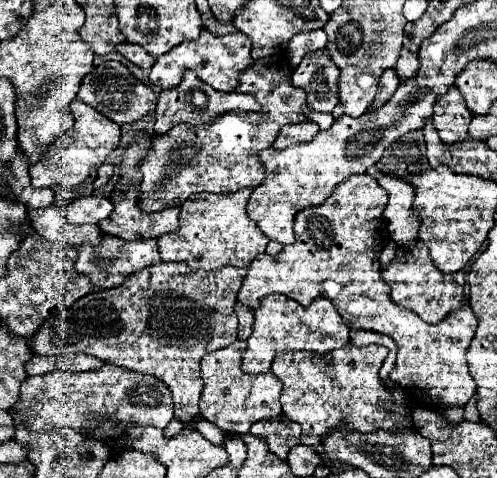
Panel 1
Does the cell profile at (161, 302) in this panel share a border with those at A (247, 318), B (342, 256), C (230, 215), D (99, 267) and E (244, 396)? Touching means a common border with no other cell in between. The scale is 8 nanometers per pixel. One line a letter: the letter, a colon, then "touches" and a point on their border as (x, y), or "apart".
A: touches (236, 319)
B: touches (242, 283)
C: touches (203, 270)
D: touches (126, 279)
E: touches (201, 376)

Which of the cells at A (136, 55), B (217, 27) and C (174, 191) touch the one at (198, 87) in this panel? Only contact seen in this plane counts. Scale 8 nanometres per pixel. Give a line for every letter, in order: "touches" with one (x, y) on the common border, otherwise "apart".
A: apart
B: apart
C: touches (219, 116)

